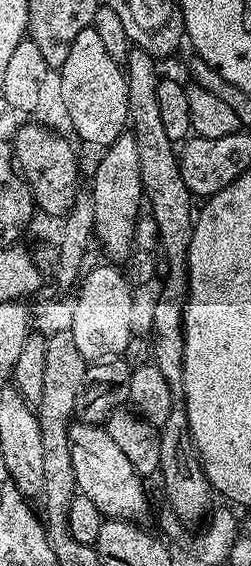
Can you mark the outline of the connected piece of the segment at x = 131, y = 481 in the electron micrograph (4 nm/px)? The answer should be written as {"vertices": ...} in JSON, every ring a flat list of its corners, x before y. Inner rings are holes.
{"vertices":[[74,423,68,428,68,438,70,439,70,460,74,463,77,490,84,493,86,499,94,499,94,507,98,507,98,511,104,514,105,518,143,522,145,520,143,517,148,513,148,493,144,490,145,478,137,473,130,459,126,459,126,454,119,449,118,443,110,439,107,428]]}

